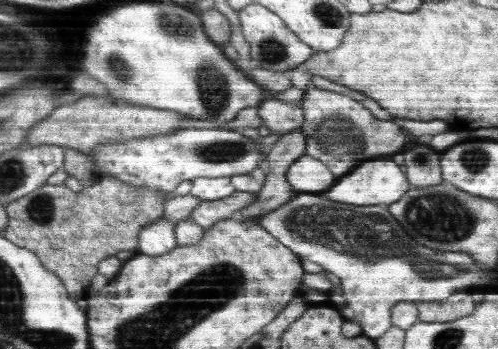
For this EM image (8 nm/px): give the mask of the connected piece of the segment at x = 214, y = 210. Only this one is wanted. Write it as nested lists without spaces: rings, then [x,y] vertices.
[[[238,189],[233,196],[225,197],[222,200],[203,201],[193,210],[190,219],[201,225],[205,231],[214,227],[218,222],[229,219],[233,213],[244,208],[257,198],[257,192],[247,189]]]

